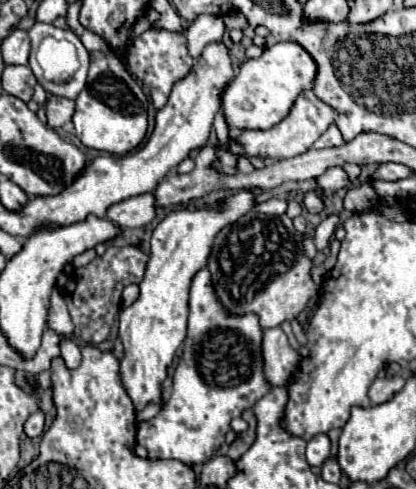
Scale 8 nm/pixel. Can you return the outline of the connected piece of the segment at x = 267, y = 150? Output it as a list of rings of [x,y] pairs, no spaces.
[[[305,91],[297,97],[291,113],[277,123],[275,127],[267,129],[267,131],[259,131],[259,129],[243,129],[239,133],[237,139],[229,139],[229,149],[223,149],[221,145],[217,145],[217,161],[213,161],[213,169],[217,173],[223,175],[235,175],[237,173],[237,161],[239,157],[261,157],[261,159],[287,159],[287,157],[297,157],[301,153],[305,153],[321,133],[327,131],[327,127],[335,121],[335,113],[333,109],[329,109],[329,105],[325,105],[323,101],[319,101],[315,97],[313,91]]]

